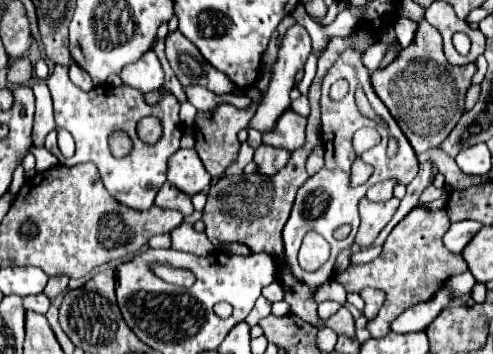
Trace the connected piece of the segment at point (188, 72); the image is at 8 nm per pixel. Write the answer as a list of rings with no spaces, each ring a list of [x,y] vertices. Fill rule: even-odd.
[[[175,30],[165,38],[165,46],[167,46],[167,60],[183,86],[199,84],[215,94],[245,96],[243,90],[233,86],[233,82],[225,74],[209,66],[209,62],[201,56],[201,52],[185,36],[181,36],[179,30]]]

